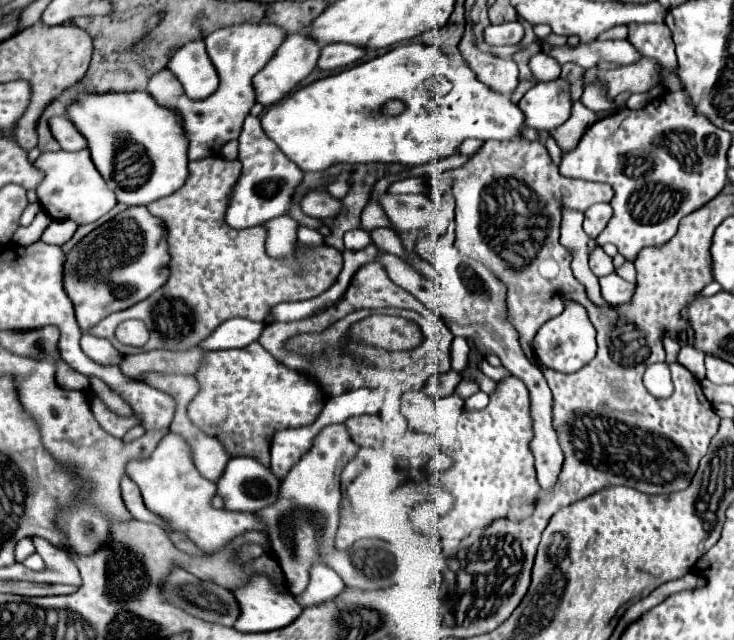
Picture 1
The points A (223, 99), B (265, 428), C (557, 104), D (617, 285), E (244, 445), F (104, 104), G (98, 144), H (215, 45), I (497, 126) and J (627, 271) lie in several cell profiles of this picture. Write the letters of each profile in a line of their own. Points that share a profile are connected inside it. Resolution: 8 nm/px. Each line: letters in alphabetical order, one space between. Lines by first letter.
A H
B E
C
D
F G
I
J

